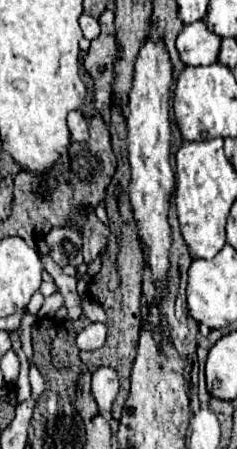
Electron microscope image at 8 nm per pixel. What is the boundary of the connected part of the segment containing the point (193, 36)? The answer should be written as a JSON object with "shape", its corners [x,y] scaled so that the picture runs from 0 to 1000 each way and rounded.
{"shape":[[[865,47],[781,56],[747,78],[747,114],[781,145],[890,145],[916,136],[932,82],[873,65]]]}

